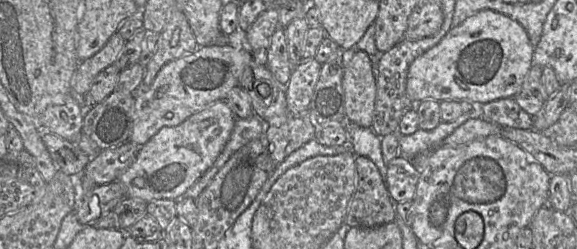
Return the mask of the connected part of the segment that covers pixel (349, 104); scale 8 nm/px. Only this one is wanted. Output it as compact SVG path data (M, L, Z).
M356 50L344 69L342 86L346 120L360 127L371 128L375 109L376 80L370 56L365 51Z

